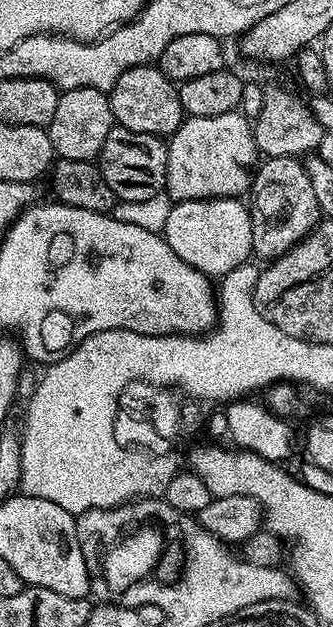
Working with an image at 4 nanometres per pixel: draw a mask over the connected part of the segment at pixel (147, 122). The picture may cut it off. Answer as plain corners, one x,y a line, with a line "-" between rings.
160,66
128,67
107,92
116,126
126,127
135,133
151,133
162,137
174,135
186,118
177,89
178,84
166,77

